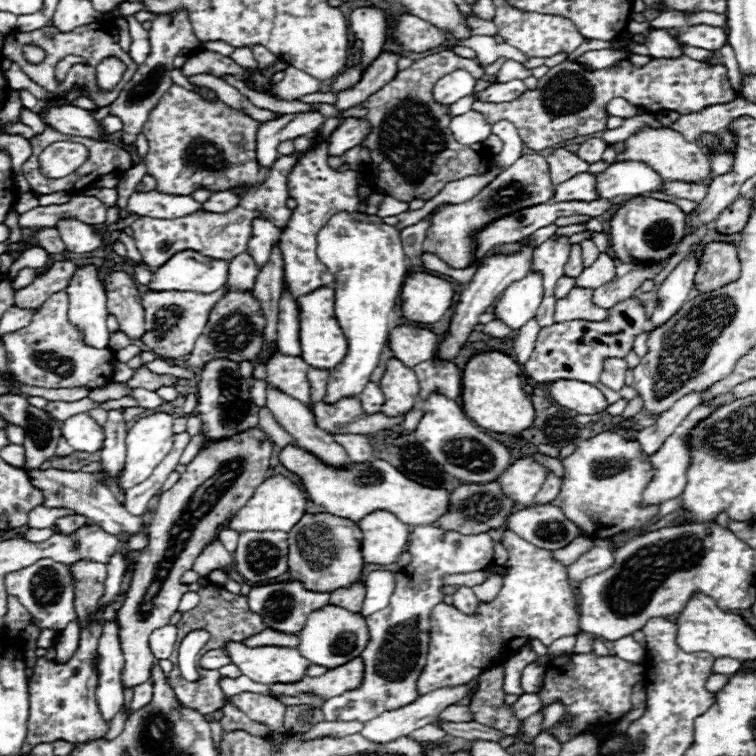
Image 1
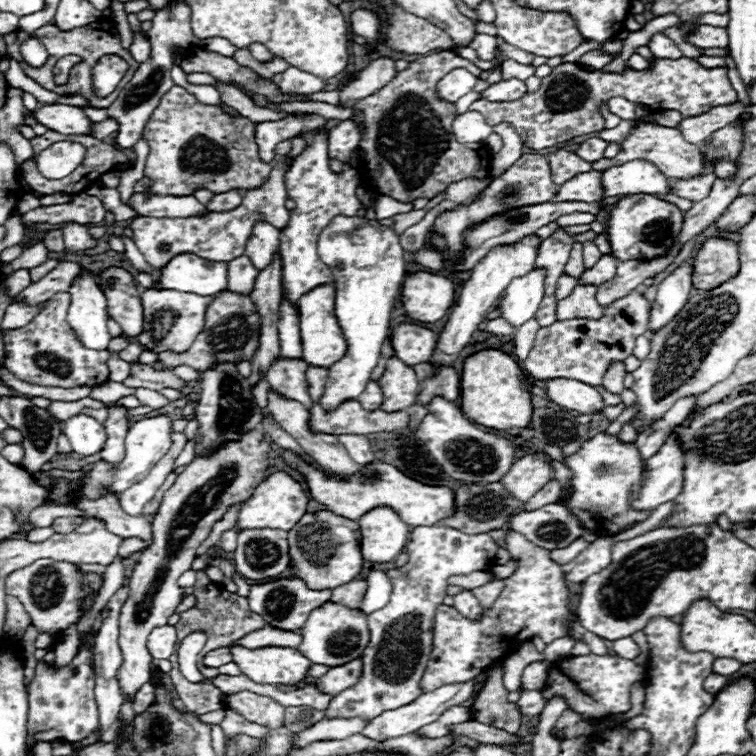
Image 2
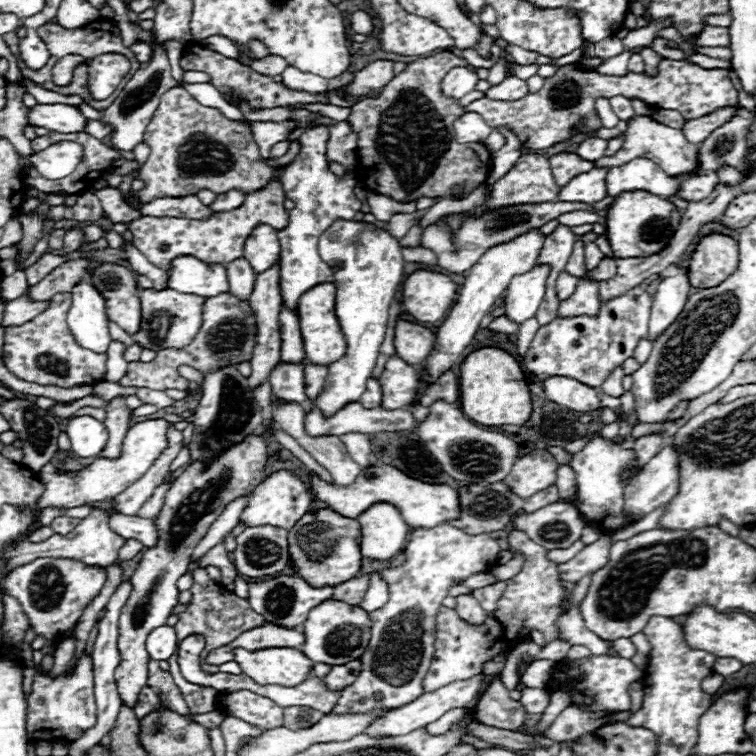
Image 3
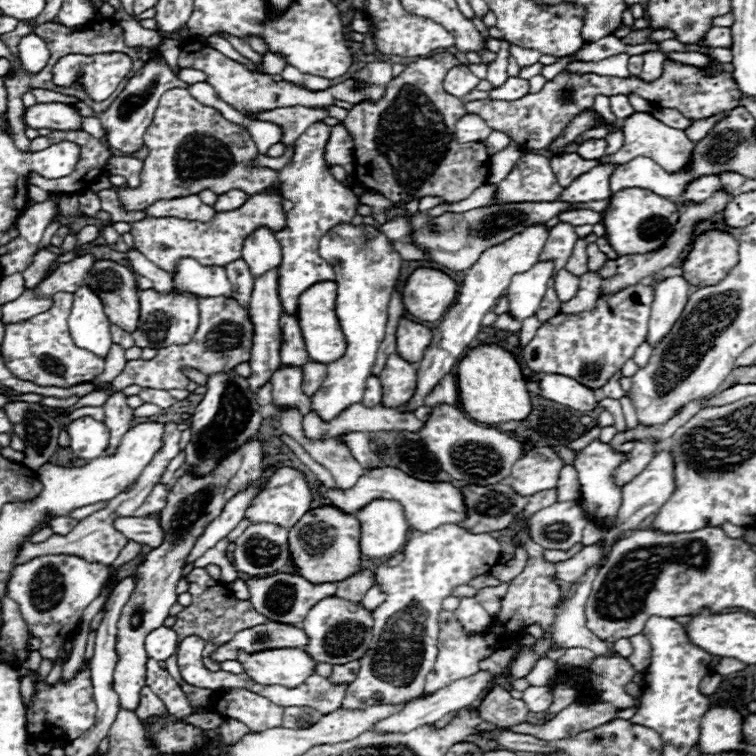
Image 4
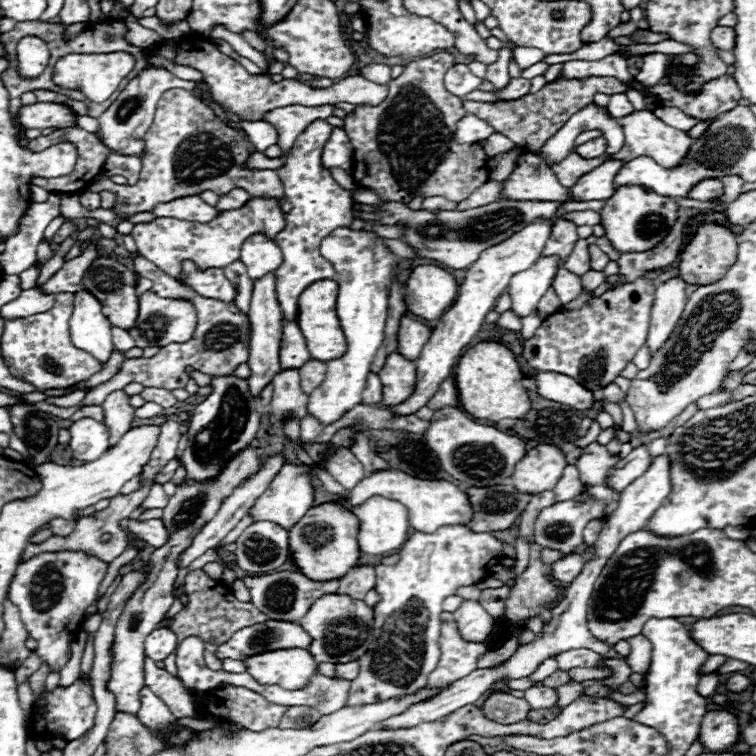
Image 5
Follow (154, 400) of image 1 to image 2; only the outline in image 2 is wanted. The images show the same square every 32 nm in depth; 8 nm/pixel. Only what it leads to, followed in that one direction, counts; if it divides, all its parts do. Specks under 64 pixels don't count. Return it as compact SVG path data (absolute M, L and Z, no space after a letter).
M136 388L134 396L140 400L142 406L150 406L150 408L162 408L164 404L168 404L168 400L160 392L148 388Z

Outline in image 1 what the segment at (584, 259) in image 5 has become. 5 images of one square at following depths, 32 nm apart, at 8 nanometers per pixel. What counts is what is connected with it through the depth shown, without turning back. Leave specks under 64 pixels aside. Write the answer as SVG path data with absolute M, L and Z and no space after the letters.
M574 244L574 246L572 246L572 252L570 252L570 256L568 256L568 264L566 264L566 268L564 268L564 276L576 278L576 276L582 274L582 270L584 270L584 266L582 266L582 252L580 252L580 246Z

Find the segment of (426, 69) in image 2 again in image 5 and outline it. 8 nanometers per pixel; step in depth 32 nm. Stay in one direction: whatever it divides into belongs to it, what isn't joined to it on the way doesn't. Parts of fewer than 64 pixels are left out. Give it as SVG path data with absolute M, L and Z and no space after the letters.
M440 52L428 58L414 60L404 66L404 72L388 82L388 96L378 106L356 106L344 118L344 130L354 146L352 178L366 190L372 190L382 200L408 204L416 196L444 196L446 200L466 200L476 188L488 182L488 156L482 146L458 146L454 140L456 122L466 114L462 106L436 106L436 100L446 94L444 74L452 68L454 56Z

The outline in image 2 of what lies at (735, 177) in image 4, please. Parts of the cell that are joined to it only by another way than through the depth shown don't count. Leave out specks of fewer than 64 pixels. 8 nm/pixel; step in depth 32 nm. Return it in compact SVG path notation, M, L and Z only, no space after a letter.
M720 160L714 164L714 174L720 178L732 178L736 174L736 167L728 160Z

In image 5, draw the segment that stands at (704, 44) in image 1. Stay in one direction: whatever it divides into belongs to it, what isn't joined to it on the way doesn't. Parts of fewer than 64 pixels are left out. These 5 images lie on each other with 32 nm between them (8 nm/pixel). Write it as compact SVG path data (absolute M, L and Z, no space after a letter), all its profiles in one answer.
M716 26L712 30L710 40L720 50L732 50L734 48L734 30L732 28L726 28L726 26Z

